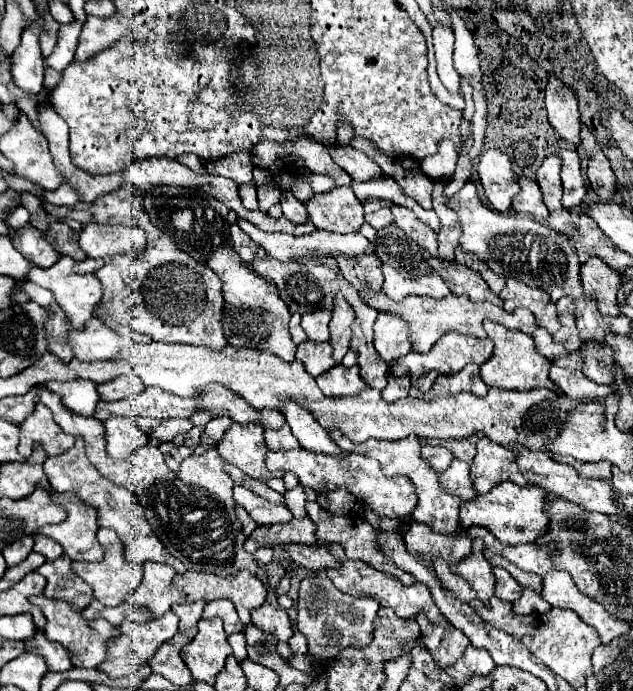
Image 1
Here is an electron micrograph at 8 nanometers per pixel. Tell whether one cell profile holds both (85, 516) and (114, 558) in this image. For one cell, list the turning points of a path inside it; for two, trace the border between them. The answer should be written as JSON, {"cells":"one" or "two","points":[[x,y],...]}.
{"cells":"two","points":[[73,561],[98,563],[101,562],[101,559],[104,559],[104,548],[98,542],[98,530]]}

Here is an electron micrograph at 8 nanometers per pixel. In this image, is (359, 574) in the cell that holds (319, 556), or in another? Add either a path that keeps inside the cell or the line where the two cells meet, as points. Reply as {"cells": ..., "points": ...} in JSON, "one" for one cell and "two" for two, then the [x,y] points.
{"cells":"two","points":[[324,570],[328,568],[335,568],[341,566],[341,562],[339,561],[339,559],[337,559],[328,550],[328,545]]}

